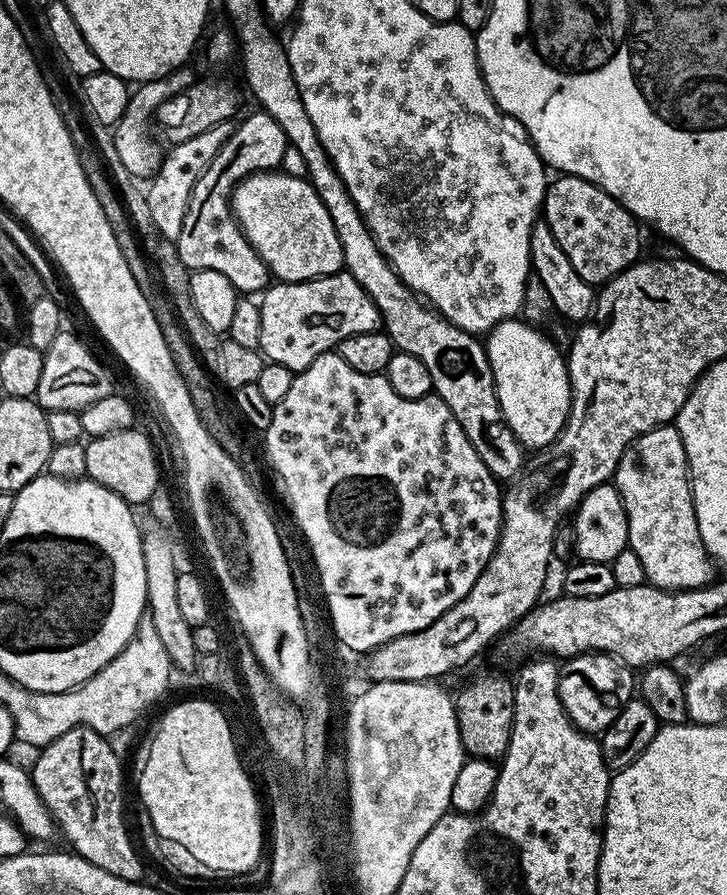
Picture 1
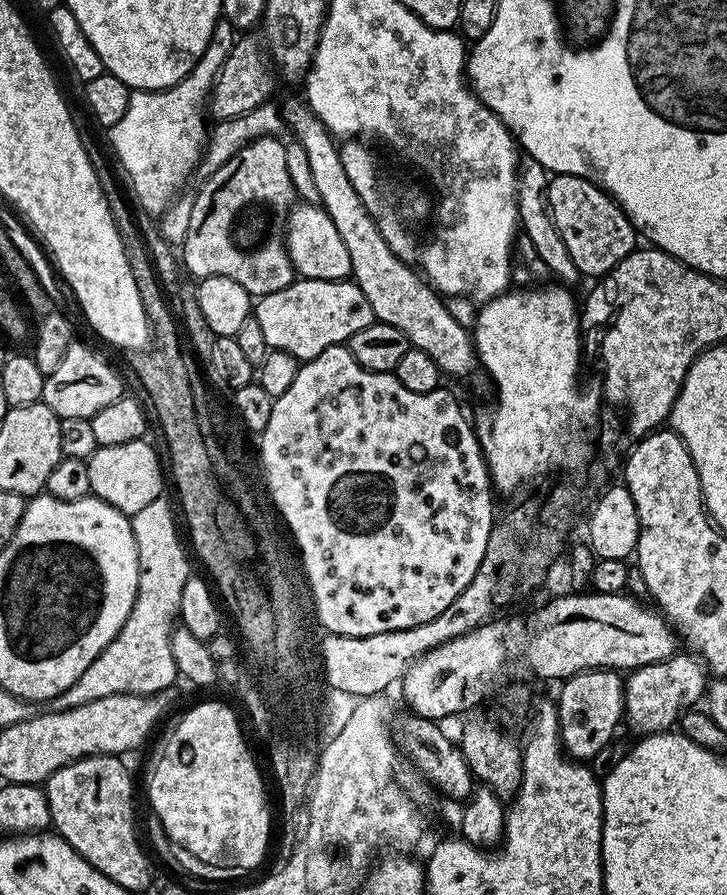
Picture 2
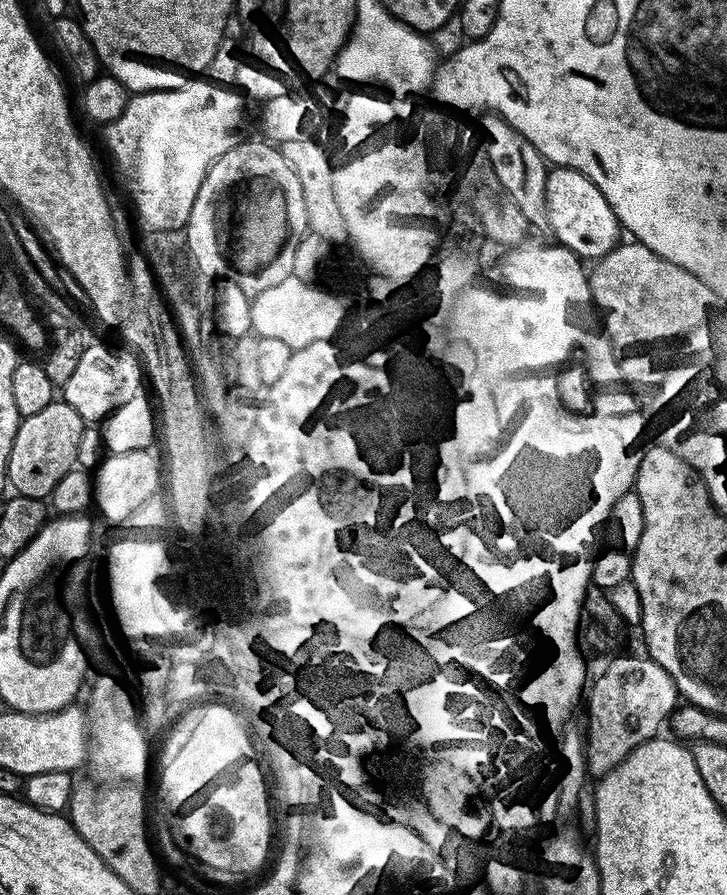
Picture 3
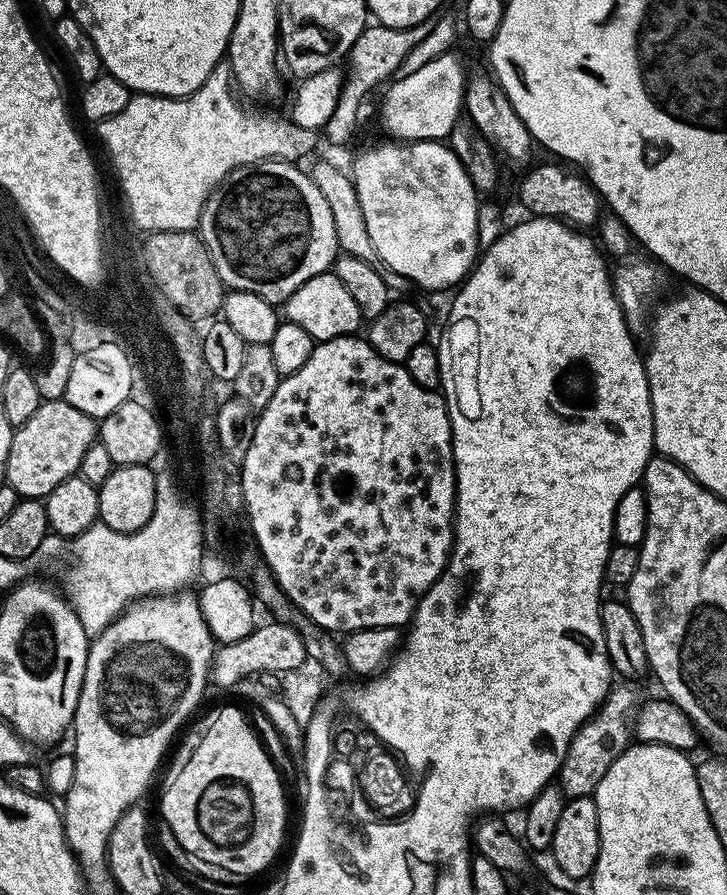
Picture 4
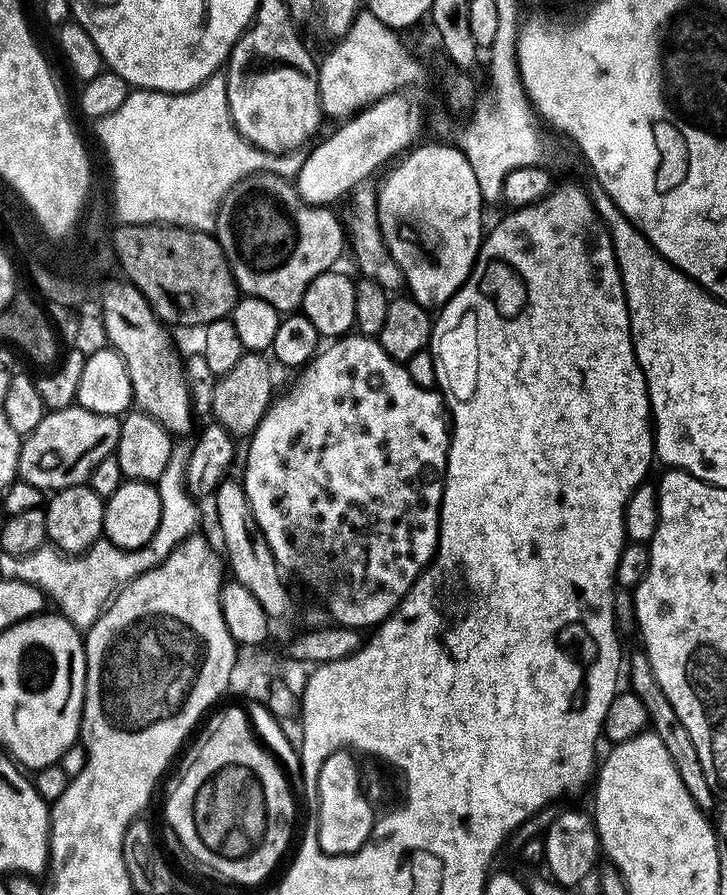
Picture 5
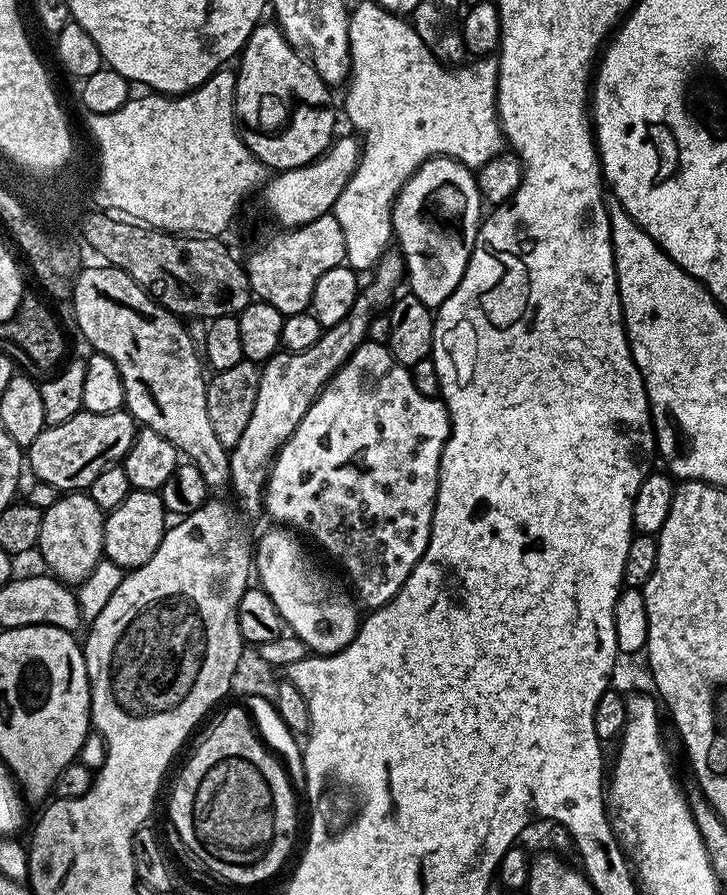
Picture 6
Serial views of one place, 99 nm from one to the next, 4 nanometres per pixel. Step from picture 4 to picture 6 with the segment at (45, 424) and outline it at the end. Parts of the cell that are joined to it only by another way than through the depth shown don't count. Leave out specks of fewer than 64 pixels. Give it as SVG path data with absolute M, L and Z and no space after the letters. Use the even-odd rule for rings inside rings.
M82 410L78 414L74 414L74 418L62 422L58 426L45 426L42 434L38 434L38 438L34 438L34 442L26 450L26 464L32 467L32 472L37 481L49 483L59 489L61 493L78 492L87 490L94 482L94 478L98 478L98 474L102 474L102 470L106 470L112 465L119 465L124 459L124 455L130 450L130 446L134 442L138 431L136 419L133 418L126 410L119 412L89 412Z

